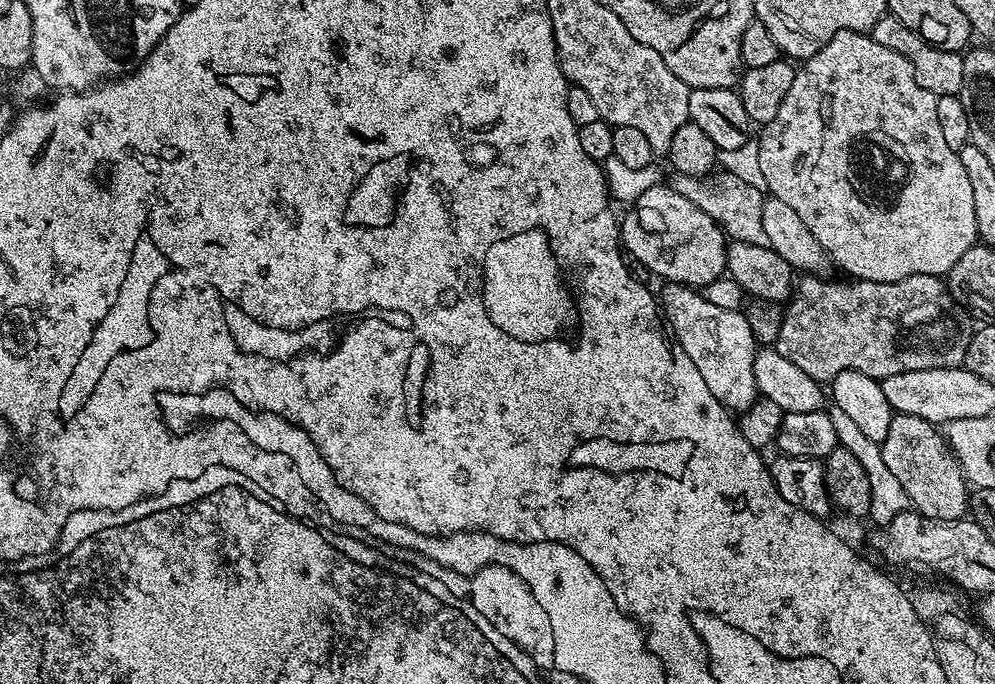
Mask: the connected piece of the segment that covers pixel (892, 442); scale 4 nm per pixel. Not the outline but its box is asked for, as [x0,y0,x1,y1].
[880,415,970,524]

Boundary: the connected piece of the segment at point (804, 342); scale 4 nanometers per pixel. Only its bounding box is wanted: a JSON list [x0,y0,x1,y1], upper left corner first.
[774,274,974,382]

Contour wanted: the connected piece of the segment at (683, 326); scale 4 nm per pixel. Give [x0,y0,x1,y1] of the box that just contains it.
[658,282,758,414]

